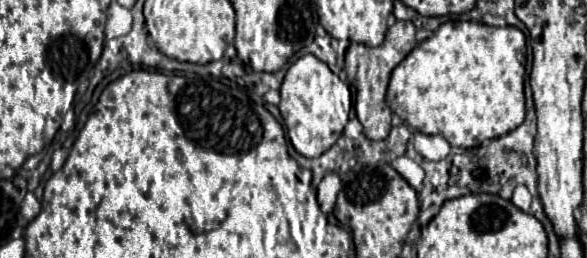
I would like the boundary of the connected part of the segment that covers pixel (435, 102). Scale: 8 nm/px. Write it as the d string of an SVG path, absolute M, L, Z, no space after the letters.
M444 22L392 70L386 104L410 128L422 134L440 134L450 146L476 148L476 144L498 138L524 122L524 50L526 38L514 26L496 28L480 22Z

